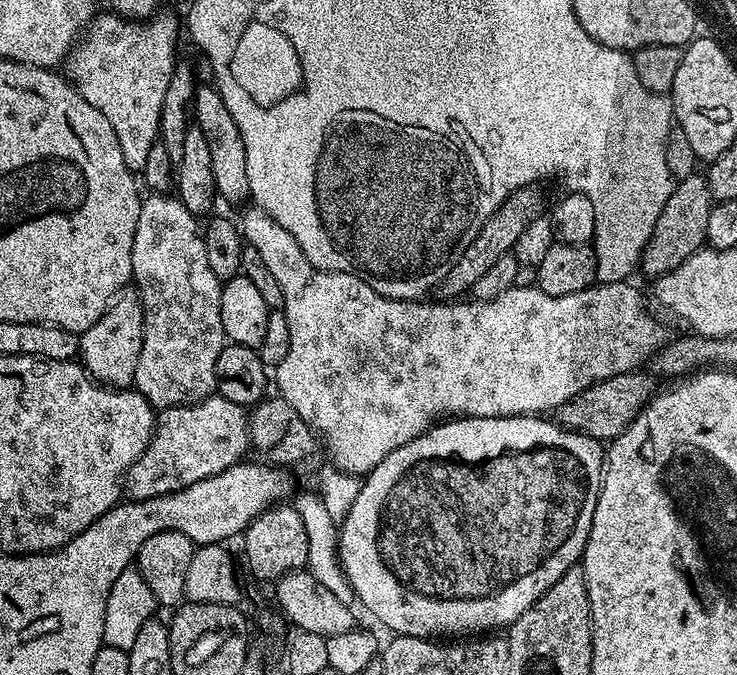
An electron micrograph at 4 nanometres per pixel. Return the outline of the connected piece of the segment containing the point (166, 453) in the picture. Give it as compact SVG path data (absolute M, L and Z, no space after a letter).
M219 394L210 395L198 404L163 409L158 416L156 431L152 433L152 441L138 462L128 467L127 495L133 500L165 496L241 463L247 457L244 455L250 452L248 418L245 405L230 402Z

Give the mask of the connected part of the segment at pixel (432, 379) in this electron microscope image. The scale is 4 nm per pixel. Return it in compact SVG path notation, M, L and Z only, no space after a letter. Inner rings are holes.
M248 206L244 217L239 217L238 227L246 241L247 247L258 250L262 262L274 274L278 286L282 286L282 298L284 299L283 312L286 314L286 326L290 326L290 350L286 358L274 370L274 384L280 387L279 399L290 402L294 410L309 424L317 437L328 447L328 456L333 465L344 472L353 472L355 476L363 477L373 472L398 446L406 446L414 438L427 432L437 422L445 418L459 418L462 416L530 416L533 414L552 414L558 406L562 406L570 398L574 398L582 390L598 380L614 378L618 374L637 371L641 366L647 365L661 345L665 343L664 328L652 318L651 314L644 309L644 300L636 288L631 288L631 283L601 284L599 282L586 290L578 290L578 294L546 294L538 286L519 287L513 286L498 298L493 300L472 300L468 304L464 302L433 302L423 304L423 299L395 300L389 296L378 294L362 278L358 278L349 272L324 272L320 268L314 268L302 254L302 246L294 242L294 238L278 222L260 208Z

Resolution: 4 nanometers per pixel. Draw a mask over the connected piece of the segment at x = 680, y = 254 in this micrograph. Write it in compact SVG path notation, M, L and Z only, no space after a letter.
M703 175L688 176L673 187L666 206L662 206L662 214L656 223L654 234L644 248L639 271L651 278L664 276L670 270L682 266L690 254L700 251L706 244L706 218L710 218L710 210L714 201L708 189L707 179Z

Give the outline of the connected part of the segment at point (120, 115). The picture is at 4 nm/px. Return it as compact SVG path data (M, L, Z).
M165 10L157 11L154 16L137 22L124 19L117 14L110 16L97 15L83 33L82 39L73 47L66 57L67 79L76 93L94 110L98 110L114 126L114 134L118 134L118 142L122 146L122 154L126 158L129 168L143 169L146 154L150 154L150 146L157 143L160 135L160 115L162 102L166 98L166 90L170 86L172 73L178 67L176 61L176 39L182 36L182 24L175 20Z

